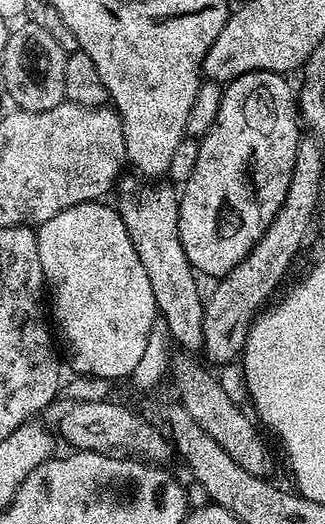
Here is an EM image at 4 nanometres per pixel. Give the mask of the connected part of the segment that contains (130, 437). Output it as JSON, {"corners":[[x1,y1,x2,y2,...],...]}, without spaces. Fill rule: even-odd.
{"corners":[[63,397,47,406,45,417,48,417,48,426,57,432,58,438,63,438,68,443,68,448,76,451,101,451,118,453,123,457,142,457,156,465,162,464,167,461,163,459,173,455,168,436,154,422,151,424,149,420,142,419,137,412,111,402,110,398,81,401]]}

